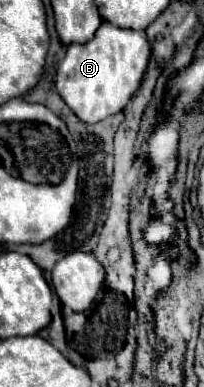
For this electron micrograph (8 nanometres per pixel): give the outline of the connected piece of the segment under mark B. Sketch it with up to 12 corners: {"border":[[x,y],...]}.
{"border":[[145,32],[71,44],[57,92],[81,122],[121,112],[147,70]]}

